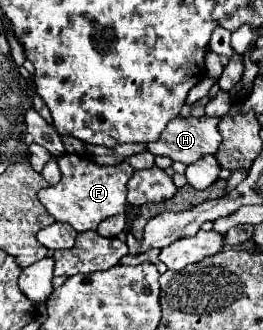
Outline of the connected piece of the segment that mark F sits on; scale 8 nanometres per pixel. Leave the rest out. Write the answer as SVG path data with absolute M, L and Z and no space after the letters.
M69 153L63 157L57 157L57 163L63 173L61 181L39 193L39 201L57 221L69 223L77 233L83 233L89 229L97 229L99 223L107 217L125 213L125 207L127 207L125 185L135 171L131 165L121 163L113 167L101 167L85 155L69 155Z

